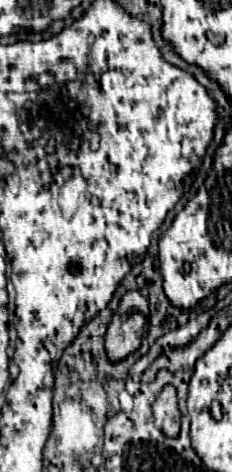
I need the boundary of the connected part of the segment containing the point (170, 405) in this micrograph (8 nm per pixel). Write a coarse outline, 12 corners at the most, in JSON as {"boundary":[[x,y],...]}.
{"boundary":[[167,384],[153,402],[155,424],[165,436],[179,434],[177,394]]}

